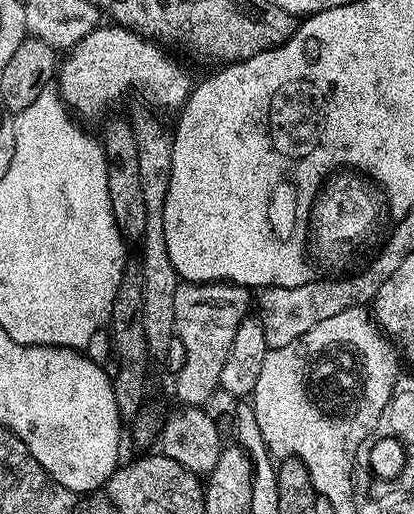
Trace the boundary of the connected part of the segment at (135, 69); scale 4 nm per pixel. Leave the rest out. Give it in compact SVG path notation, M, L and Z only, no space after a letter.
M99 24L61 58L56 70L58 94L71 114L83 122L100 120L110 105L130 92L139 93L148 104L155 105L150 106L155 110L181 110L190 97L190 73L162 49L165 48L159 42L134 33L123 25Z

